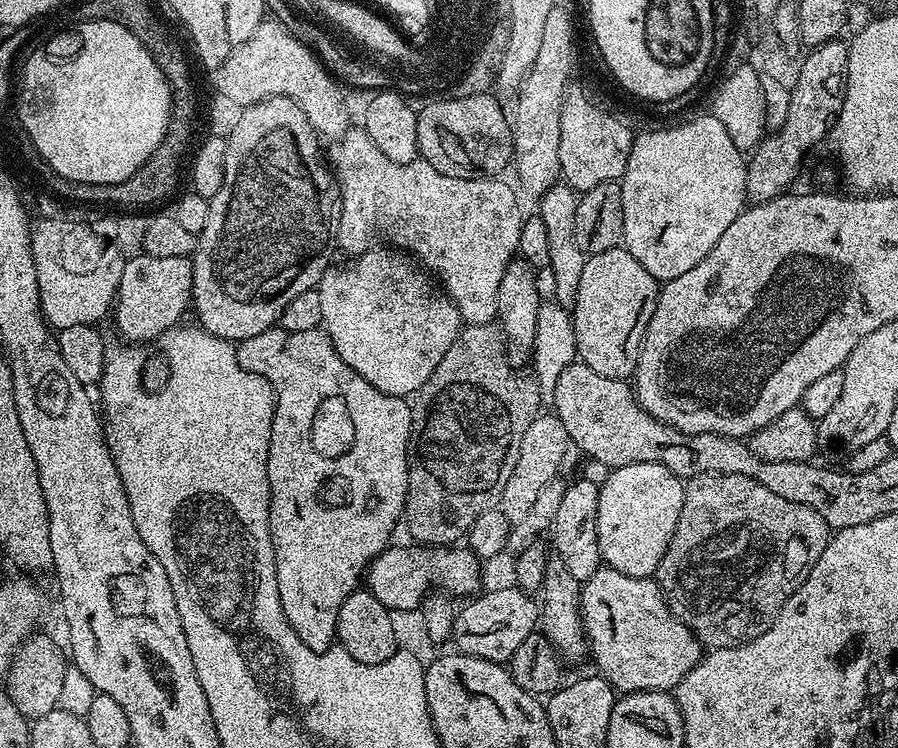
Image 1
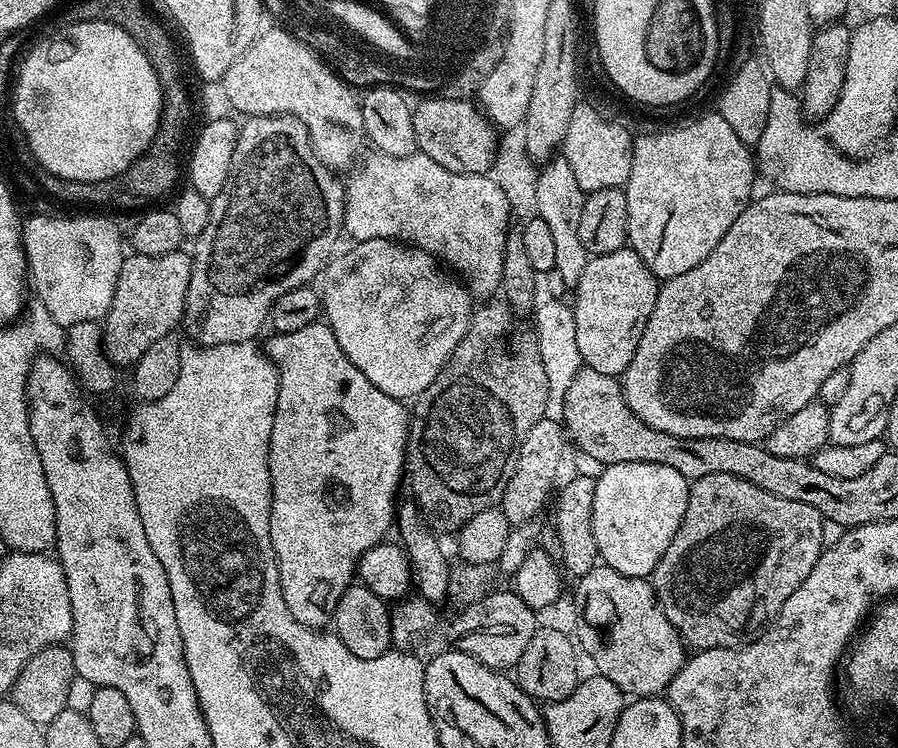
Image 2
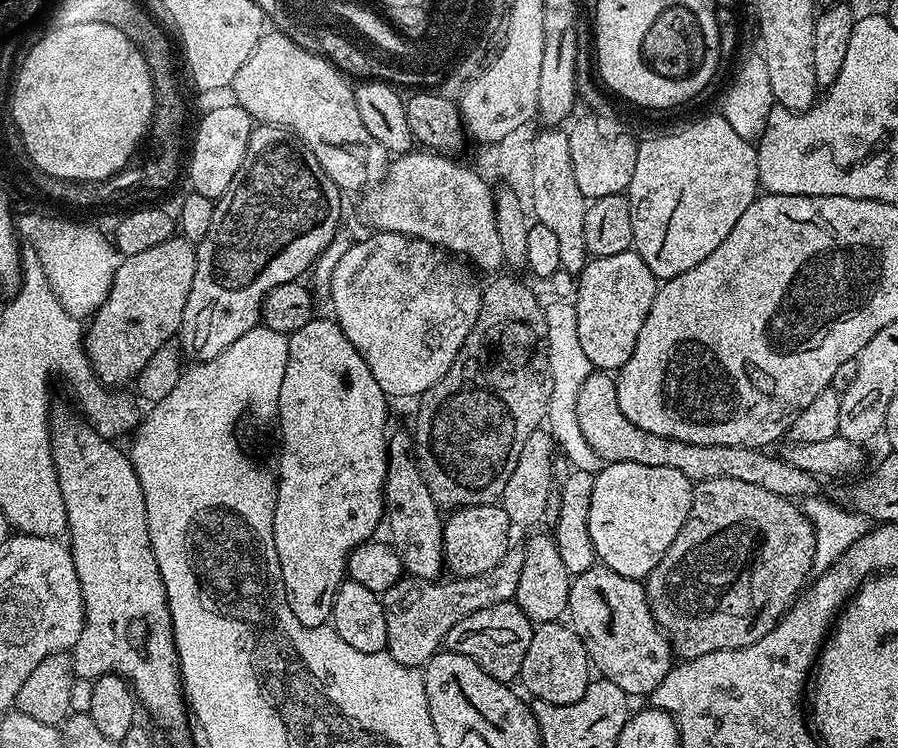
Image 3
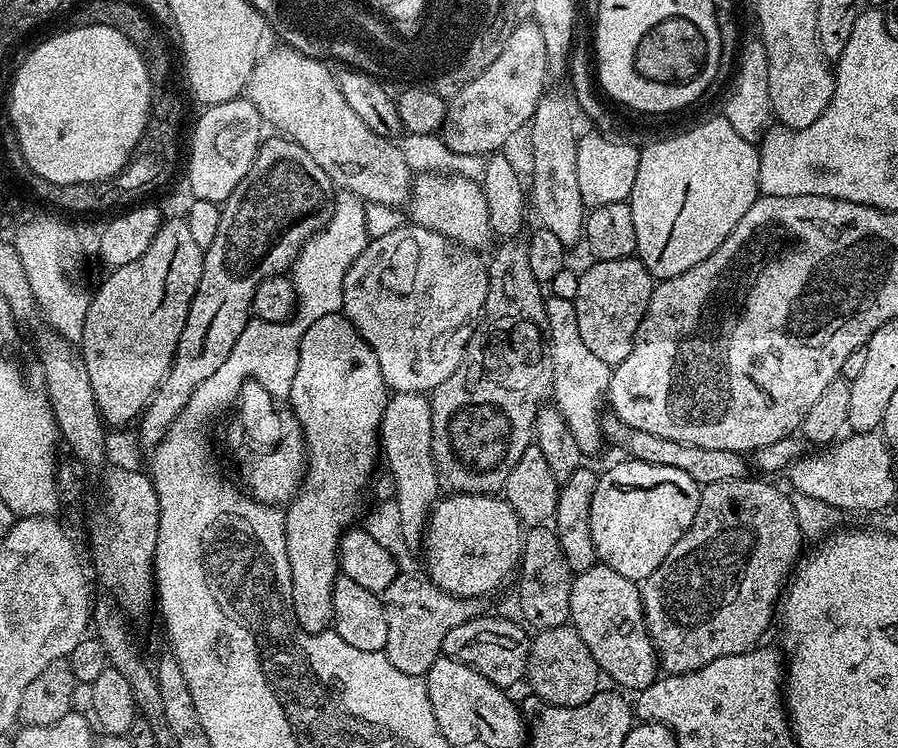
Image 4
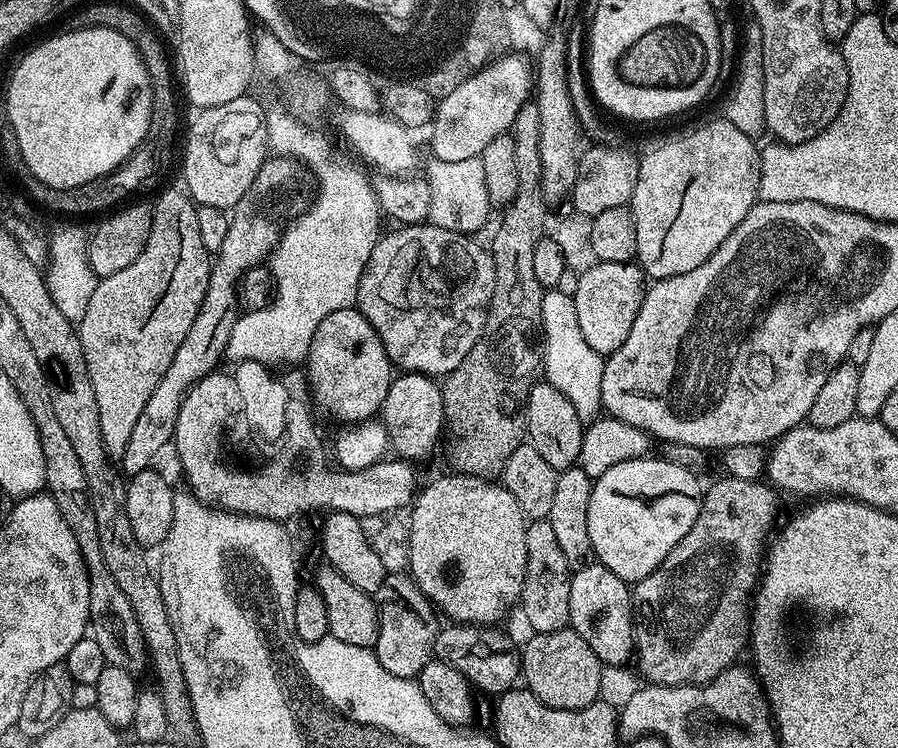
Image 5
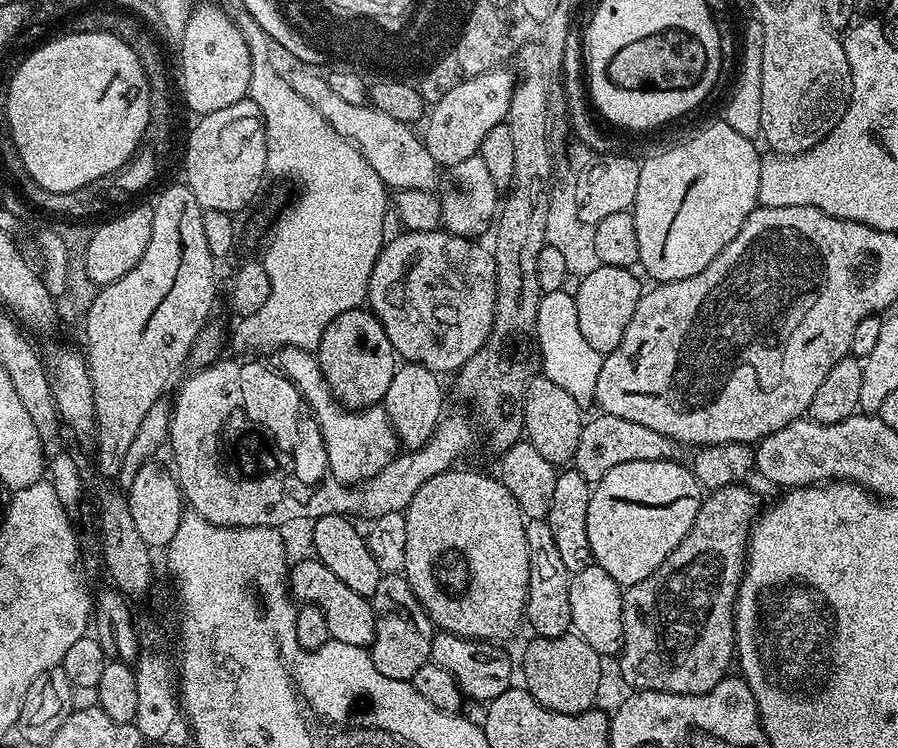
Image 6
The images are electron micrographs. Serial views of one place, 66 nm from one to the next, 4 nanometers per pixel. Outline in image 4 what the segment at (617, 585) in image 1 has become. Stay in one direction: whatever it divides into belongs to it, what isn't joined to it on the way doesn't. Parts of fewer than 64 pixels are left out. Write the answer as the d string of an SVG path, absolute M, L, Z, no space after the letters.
M596 563L594 567L579 573L573 579L570 594L570 624L576 633L590 646L590 654L594 654L594 662L600 667L601 673L608 676L621 689L639 690L650 686L658 678L658 661L652 640L644 625L644 607L640 601L640 589L637 581L622 578L618 570L610 570L604 564Z

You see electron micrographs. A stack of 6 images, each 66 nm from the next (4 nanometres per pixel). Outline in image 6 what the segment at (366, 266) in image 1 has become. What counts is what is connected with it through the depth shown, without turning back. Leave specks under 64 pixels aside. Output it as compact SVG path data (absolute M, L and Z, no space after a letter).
M445 230L401 233L385 243L374 262L367 307L382 322L382 330L401 361L421 364L437 374L455 373L488 341L496 313L496 263L491 251L475 239Z

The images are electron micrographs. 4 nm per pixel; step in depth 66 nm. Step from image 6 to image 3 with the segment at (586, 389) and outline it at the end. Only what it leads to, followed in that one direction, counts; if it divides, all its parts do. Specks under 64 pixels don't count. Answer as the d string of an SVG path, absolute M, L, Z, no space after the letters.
M573 301L551 303L543 308L546 322L546 338L548 344L548 369L552 379L550 402L548 403L547 427L557 449L577 472L597 473L602 461L594 450L590 450L590 442L586 442L586 434L582 434L582 426L578 426L578 390L586 382L586 378L594 371L590 358L582 351L582 342L578 339L578 314Z

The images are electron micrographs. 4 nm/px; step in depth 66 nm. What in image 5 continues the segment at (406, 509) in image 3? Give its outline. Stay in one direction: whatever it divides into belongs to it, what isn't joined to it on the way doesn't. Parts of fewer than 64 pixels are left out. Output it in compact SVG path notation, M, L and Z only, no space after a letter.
M420 373L397 375L387 391L380 411L380 420L387 430L391 451L403 461L417 462L430 455L444 430L444 395L441 385Z

